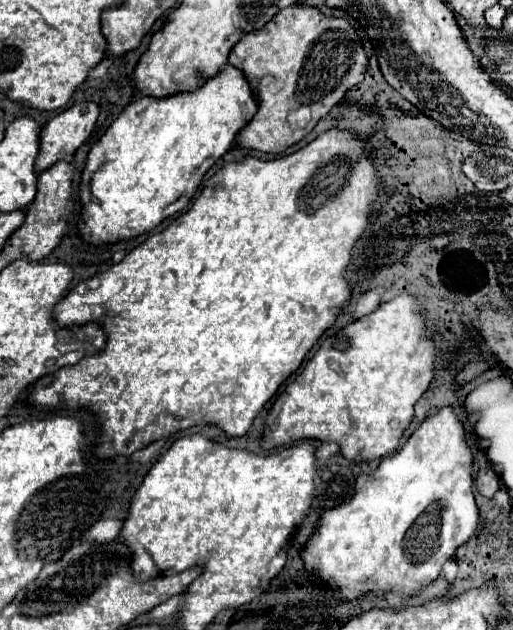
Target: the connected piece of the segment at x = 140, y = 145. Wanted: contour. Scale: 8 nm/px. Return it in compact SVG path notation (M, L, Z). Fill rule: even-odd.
M228 65L224 71L220 71L216 77L208 79L200 89L192 91L192 93L182 93L182 95L172 95L170 99L154 99L154 97L144 97L144 99L136 99L134 103L130 103L122 113L120 117L108 127L108 131L100 137L100 141L90 149L88 153L88 159L86 159L86 165L84 165L84 171L82 171L82 181L80 181L80 195L82 195L82 183L86 183L86 175L88 175L88 187L90 187L90 195L92 197L80 197L82 201L82 215L80 215L80 223L78 223L78 235L90 243L90 245L112 245L112 243L118 243L118 241L130 241L134 237L140 237L144 233L150 233L152 229L156 229L164 219L176 215L178 211L182 211L190 199L194 197L198 185L202 183L206 171L232 147L238 131L254 117L256 113L256 101L254 101L254 95L242 75L242 71L234 69L232 65Z

